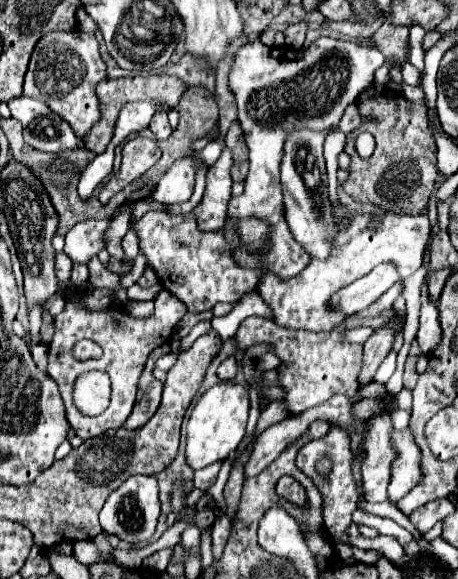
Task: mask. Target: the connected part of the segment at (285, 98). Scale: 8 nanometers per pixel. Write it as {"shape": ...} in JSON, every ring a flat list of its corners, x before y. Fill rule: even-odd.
{"shape":[[319,37,305,51,287,47,273,49,255,39,235,53,227,85,233,91,239,107,239,125,249,147,249,173,243,195,229,201,227,237,233,243,239,241,239,237,233,233,233,221,243,217,259,217,271,225,271,249,267,253,249,253,241,247,235,251,239,265,249,269,263,265,265,271,277,273,285,279,305,269,309,263,309,253,295,241,283,217,279,161,285,133,289,129,297,129,297,125,317,131,335,127,345,107,357,99,361,89,367,89,373,83,375,69,379,69,383,63,385,59,377,57,377,51,359,49,359,45,343,45,343,41,329,37]]}

